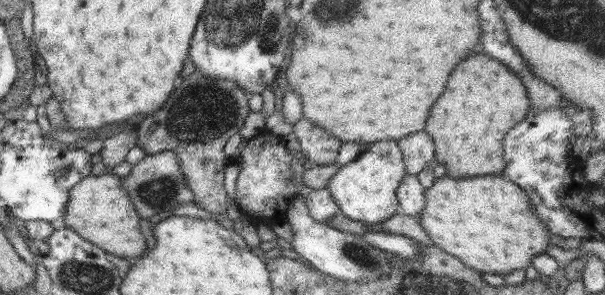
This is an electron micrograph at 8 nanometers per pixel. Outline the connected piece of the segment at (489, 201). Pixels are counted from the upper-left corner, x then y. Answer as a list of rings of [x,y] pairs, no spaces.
[[[482,175],[473,178],[435,178],[429,188],[424,189],[424,208],[419,211],[419,225],[423,228],[433,245],[455,258],[479,274],[489,272],[504,277],[519,268],[531,266],[533,256],[545,253],[551,234],[547,227],[529,208],[527,196],[503,176]]]

